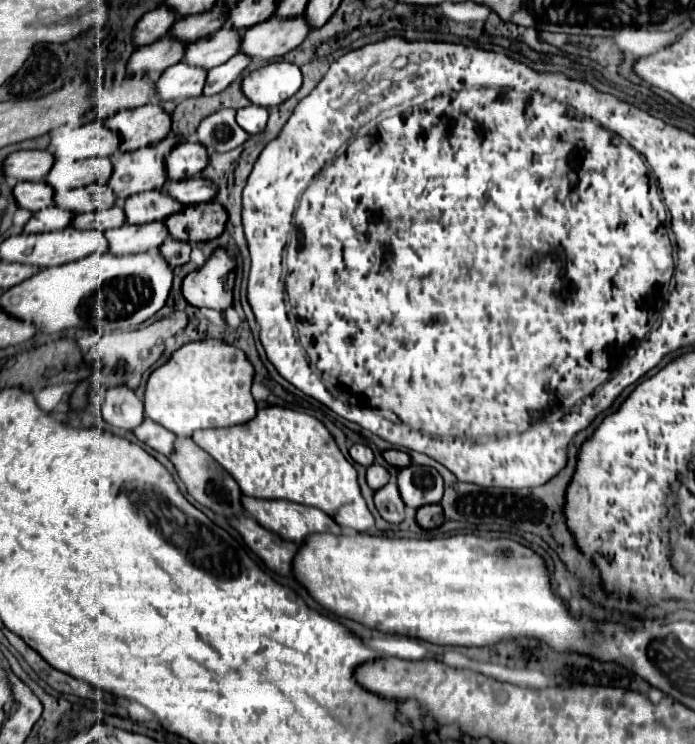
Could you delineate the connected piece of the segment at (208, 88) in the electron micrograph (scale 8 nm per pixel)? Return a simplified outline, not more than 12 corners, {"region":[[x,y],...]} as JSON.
{"region":[[238,53],[208,71],[204,93],[224,91],[250,65]]}

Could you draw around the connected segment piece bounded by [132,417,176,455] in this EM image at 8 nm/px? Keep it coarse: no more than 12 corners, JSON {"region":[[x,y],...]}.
{"region":[[150,417],[132,433],[164,455],[174,449],[176,435]]}

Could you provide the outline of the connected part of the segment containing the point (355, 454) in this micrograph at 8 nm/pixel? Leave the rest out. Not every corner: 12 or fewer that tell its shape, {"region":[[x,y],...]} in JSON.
{"region":[[352,445],[350,457],[362,467],[374,463],[374,453],[366,445]]}

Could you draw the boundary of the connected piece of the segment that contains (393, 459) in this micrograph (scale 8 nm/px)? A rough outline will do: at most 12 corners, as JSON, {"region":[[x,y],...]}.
{"region":[[396,449],[384,451],[388,465],[396,469],[408,467],[410,455]]}

